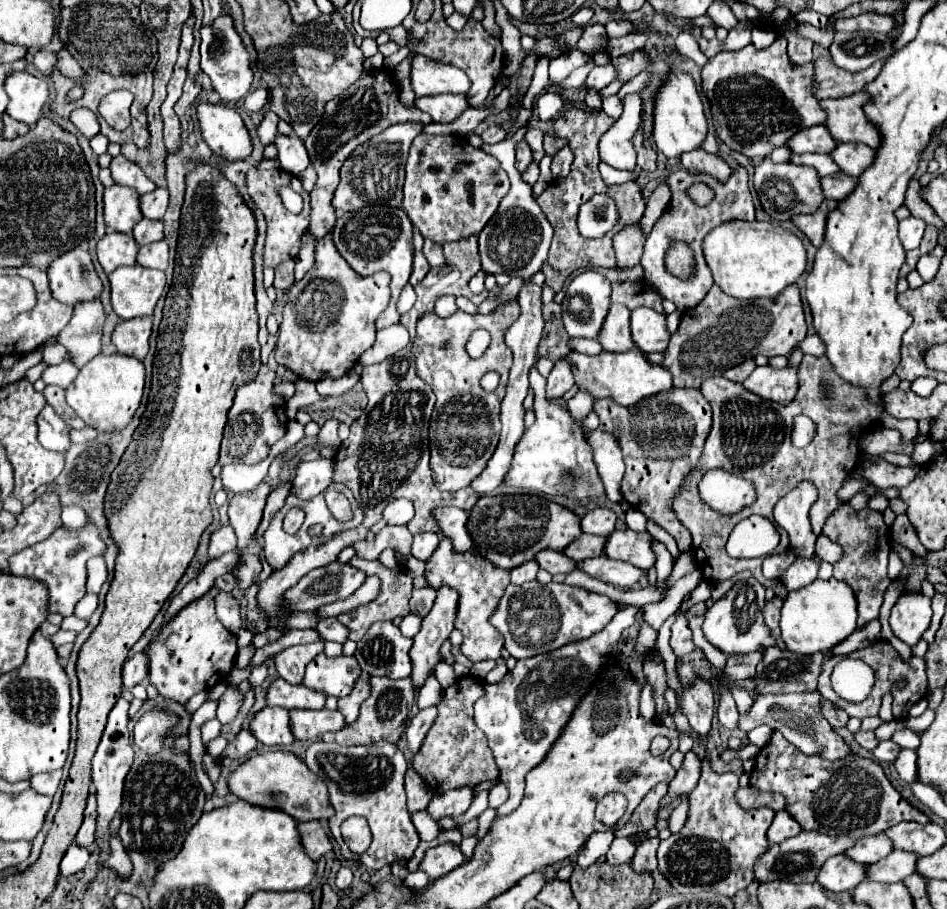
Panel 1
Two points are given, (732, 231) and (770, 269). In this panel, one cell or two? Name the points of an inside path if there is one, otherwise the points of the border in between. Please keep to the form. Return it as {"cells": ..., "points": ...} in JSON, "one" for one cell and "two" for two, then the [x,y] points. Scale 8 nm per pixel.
{"cells":"one","points":[[736,250]]}

